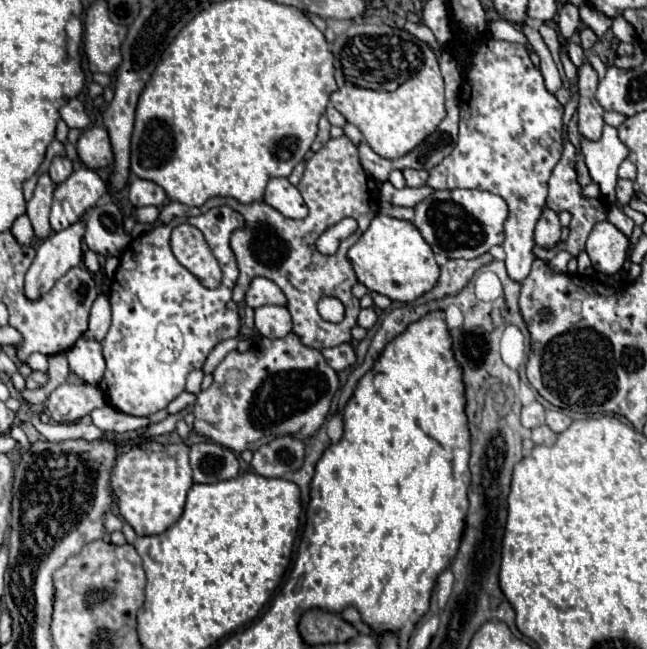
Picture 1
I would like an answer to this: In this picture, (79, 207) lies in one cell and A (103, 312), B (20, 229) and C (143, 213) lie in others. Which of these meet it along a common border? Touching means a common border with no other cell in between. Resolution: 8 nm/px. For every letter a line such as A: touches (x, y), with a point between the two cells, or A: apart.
A: apart
B: apart
C: apart

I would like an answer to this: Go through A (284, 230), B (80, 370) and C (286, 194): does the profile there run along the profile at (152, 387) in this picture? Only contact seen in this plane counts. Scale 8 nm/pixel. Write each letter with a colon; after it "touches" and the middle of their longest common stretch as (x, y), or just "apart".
A: touches (235, 256)
B: touches (104, 361)
C: apart

